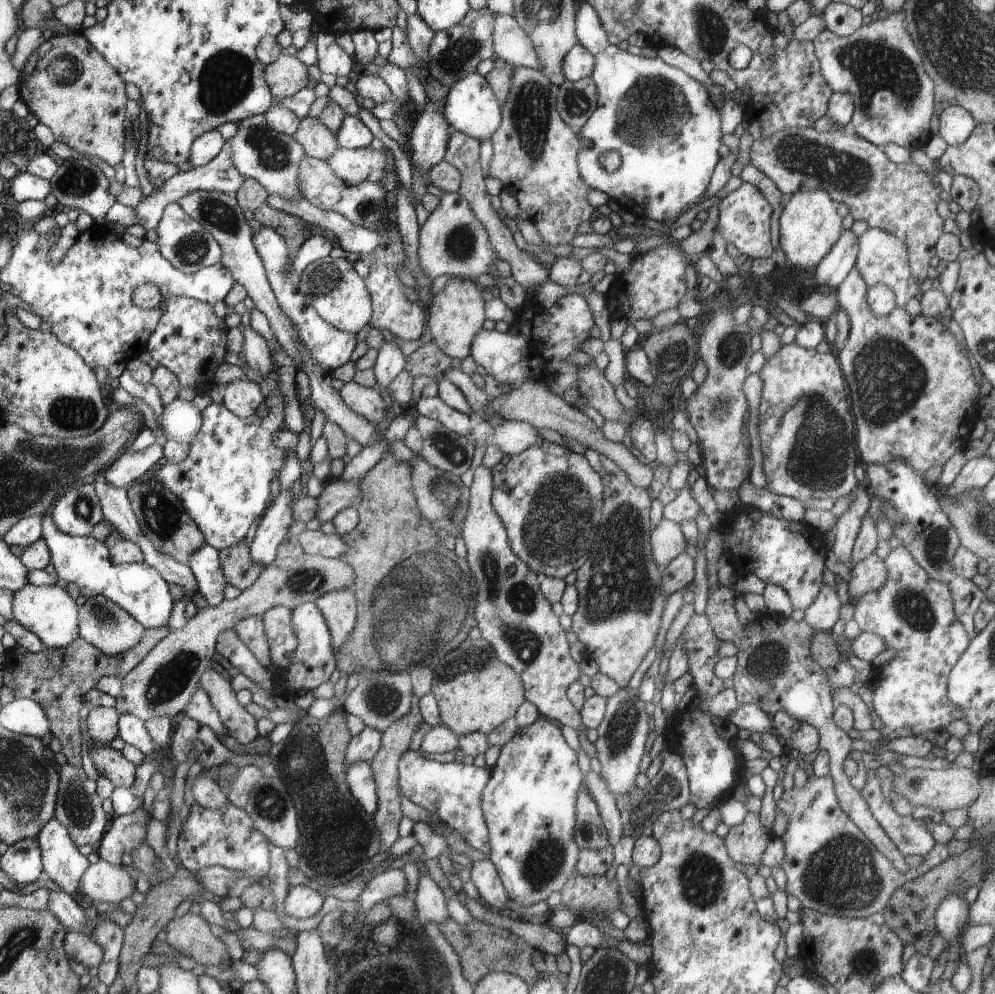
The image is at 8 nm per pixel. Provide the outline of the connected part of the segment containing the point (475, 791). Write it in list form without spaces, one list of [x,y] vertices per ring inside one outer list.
[[[409,749],[401,754],[397,766],[399,792],[421,806],[424,812],[433,813],[440,822],[455,829],[473,849],[490,854],[490,830],[483,814],[482,796],[490,780],[491,769],[477,767],[470,761],[440,763],[425,759],[423,753],[422,750],[415,753]]]

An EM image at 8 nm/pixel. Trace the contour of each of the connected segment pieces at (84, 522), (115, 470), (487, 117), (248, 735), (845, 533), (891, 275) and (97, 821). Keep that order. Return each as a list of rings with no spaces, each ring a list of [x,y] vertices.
[[[92,483],[72,487],[64,493],[52,506],[50,515],[61,531],[77,537],[90,536],[92,528],[106,520]]]
[[[154,443],[143,450],[124,450],[110,468],[104,471],[103,476],[113,486],[127,489],[131,482],[140,478],[147,470],[150,470],[163,456],[163,448],[159,443]]]
[[[477,72],[467,74],[446,91],[445,105],[442,111],[451,129],[478,140],[492,139],[495,130],[502,125],[503,120],[503,107],[500,106],[494,88]]]
[[[210,666],[200,675],[199,686],[208,693],[227,734],[241,745],[246,745],[259,737],[256,718],[237,701],[237,696],[227,680],[217,666]]]
[[[858,484],[858,486],[854,487],[851,492],[849,492],[849,494],[850,493],[853,495],[853,500],[851,500],[851,504],[848,510],[843,512],[842,516],[837,518],[835,524],[835,542],[830,550],[836,555],[836,558],[838,558],[841,563],[844,563],[845,565],[848,565],[850,568],[852,568],[850,559],[853,546],[855,545],[855,540],[857,534],[859,533],[863,518],[865,517],[866,511],[868,510],[871,496],[868,494],[864,484]]]
[[[870,226],[858,237],[857,245],[859,251],[855,266],[867,286],[873,287],[878,283],[885,284],[896,296],[896,307],[906,309],[911,315],[924,315],[921,311],[919,283],[912,276],[907,246],[896,235]]]
[[[67,762],[60,767],[60,788],[54,816],[69,830],[68,834],[76,845],[94,845],[104,836],[110,815],[104,811],[102,801],[103,799],[98,796],[94,778],[86,775],[81,764],[73,765]]]

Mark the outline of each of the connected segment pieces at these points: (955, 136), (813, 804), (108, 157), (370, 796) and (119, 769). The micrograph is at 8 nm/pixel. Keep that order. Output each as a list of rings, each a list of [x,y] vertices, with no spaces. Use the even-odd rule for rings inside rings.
[[[949,106],[939,114],[938,135],[948,145],[958,146],[968,140],[978,124],[975,118],[964,108]]]
[[[809,775],[804,787],[784,791],[776,804],[777,810],[782,811],[789,822],[781,836],[785,846],[786,892],[800,900],[802,909],[837,917],[870,919],[872,914],[887,907],[897,888],[949,858],[947,846],[936,843],[918,867],[896,870],[841,809],[830,775]]]
[[[76,31],[62,35],[54,34],[47,41],[44,41],[30,54],[26,66],[21,70],[18,82],[19,98],[26,103],[28,110],[36,116],[39,123],[50,128],[56,141],[64,142],[64,144],[67,144],[70,148],[82,154],[82,156],[88,158],[91,156],[98,157],[100,160],[107,162],[110,167],[120,166],[122,156],[124,156],[124,144],[126,144],[126,140],[124,140],[124,138],[126,138],[126,136],[124,136],[124,120],[126,120],[126,116],[124,116],[124,112],[126,112],[126,94],[124,94],[124,86],[126,86],[126,84],[124,84],[125,79],[119,74],[119,71],[116,71],[115,67],[104,58],[103,54],[100,54],[99,51],[90,46],[90,43],[85,36],[82,36],[82,32]]]
[[[360,761],[348,765],[347,779],[352,796],[373,818],[378,809],[378,790],[373,777],[371,761]]]
[[[93,744],[89,756],[97,772],[109,778],[116,787],[130,788],[135,781],[137,766],[124,758],[119,751],[109,746],[95,746]]]

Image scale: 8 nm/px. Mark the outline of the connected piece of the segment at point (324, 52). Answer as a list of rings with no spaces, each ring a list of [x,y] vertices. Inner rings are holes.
[[[316,31],[317,65],[320,72],[353,77],[354,60],[335,41],[335,34]]]

